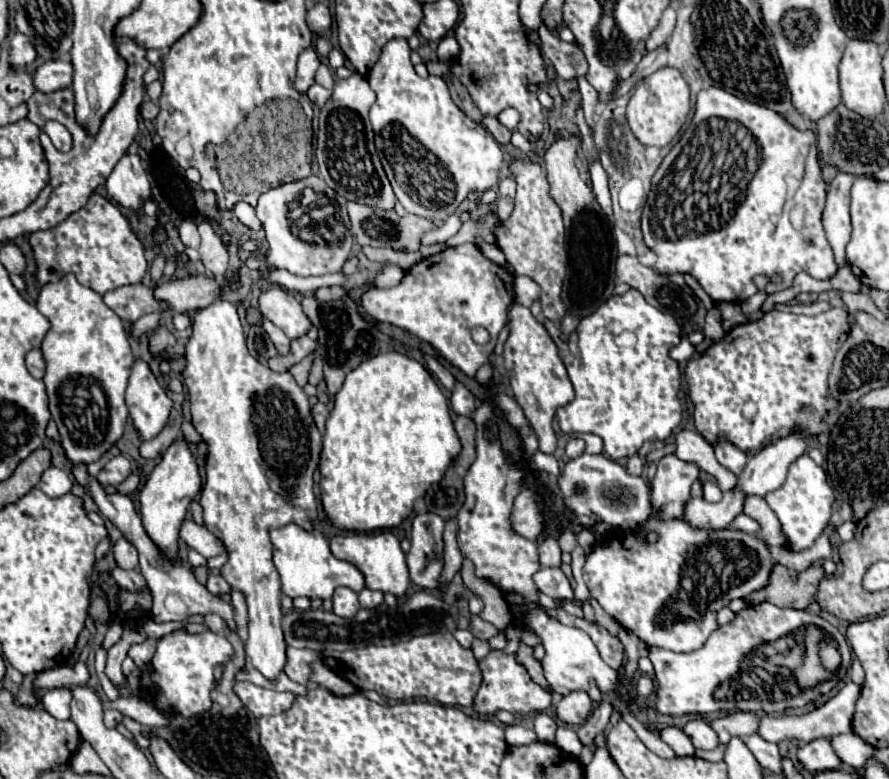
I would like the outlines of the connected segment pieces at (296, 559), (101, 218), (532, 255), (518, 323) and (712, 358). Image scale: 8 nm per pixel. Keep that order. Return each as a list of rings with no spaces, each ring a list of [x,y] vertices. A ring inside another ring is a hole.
[[[286,525],[270,531],[274,543],[274,565],[282,581],[282,593],[288,597],[330,599],[336,587],[348,587],[360,593],[364,589],[364,575],[348,561],[336,559],[330,551],[328,539],[320,531],[302,531],[298,525]]]
[[[92,195],[80,211],[72,213],[56,227],[32,233],[30,245],[38,265],[36,277],[40,285],[58,281],[66,273],[74,273],[80,285],[104,295],[116,287],[140,283],[148,269],[144,245],[132,233],[130,221],[116,203],[100,195]]]
[[[516,157],[512,163],[512,173],[518,183],[516,191],[516,205],[506,221],[498,221],[494,235],[496,245],[506,255],[506,261],[514,267],[514,273],[530,277],[534,283],[540,285],[542,295],[542,311],[546,319],[554,321],[556,325],[566,313],[566,307],[560,301],[562,277],[566,267],[566,247],[564,247],[564,223],[558,205],[548,195],[548,181],[544,177],[542,167],[536,161],[526,161]]]
[[[512,303],[508,309],[508,327],[510,327],[510,335],[504,343],[504,367],[510,375],[510,387],[512,387],[514,399],[518,401],[534,433],[538,435],[540,451],[554,455],[556,435],[552,431],[552,419],[558,407],[574,399],[574,387],[558,355],[558,347],[554,345],[546,327],[538,319],[534,319],[528,307],[520,303]]]
[[[832,307],[826,313],[808,317],[782,311],[768,311],[762,319],[752,323],[742,323],[728,331],[720,341],[712,343],[702,355],[696,355],[688,361],[684,377],[688,383],[688,395],[694,403],[694,425],[696,431],[714,447],[720,439],[736,445],[746,455],[754,455],[766,445],[790,437],[794,425],[806,425],[810,437],[826,431],[826,415],[838,407],[838,401],[828,393],[828,373],[834,361],[836,351],[846,341],[850,331],[848,311]],[[748,401],[756,401],[758,413],[754,419],[742,415],[742,407]]]

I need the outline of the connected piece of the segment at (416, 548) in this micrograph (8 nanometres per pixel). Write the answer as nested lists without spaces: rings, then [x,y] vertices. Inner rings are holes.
[[[418,513],[412,521],[412,549],[406,555],[410,579],[422,589],[436,589],[442,573],[444,521],[436,513]]]

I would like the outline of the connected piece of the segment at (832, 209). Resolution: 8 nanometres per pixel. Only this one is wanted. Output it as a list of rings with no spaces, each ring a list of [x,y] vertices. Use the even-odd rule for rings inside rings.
[[[838,173],[834,181],[828,187],[826,197],[826,209],[824,209],[824,231],[828,237],[828,243],[834,251],[836,265],[842,267],[846,263],[844,247],[850,241],[850,187],[854,183],[856,175],[852,173]]]

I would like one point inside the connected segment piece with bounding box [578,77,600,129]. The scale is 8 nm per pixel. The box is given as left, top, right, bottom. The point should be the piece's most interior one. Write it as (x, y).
(590, 99)

